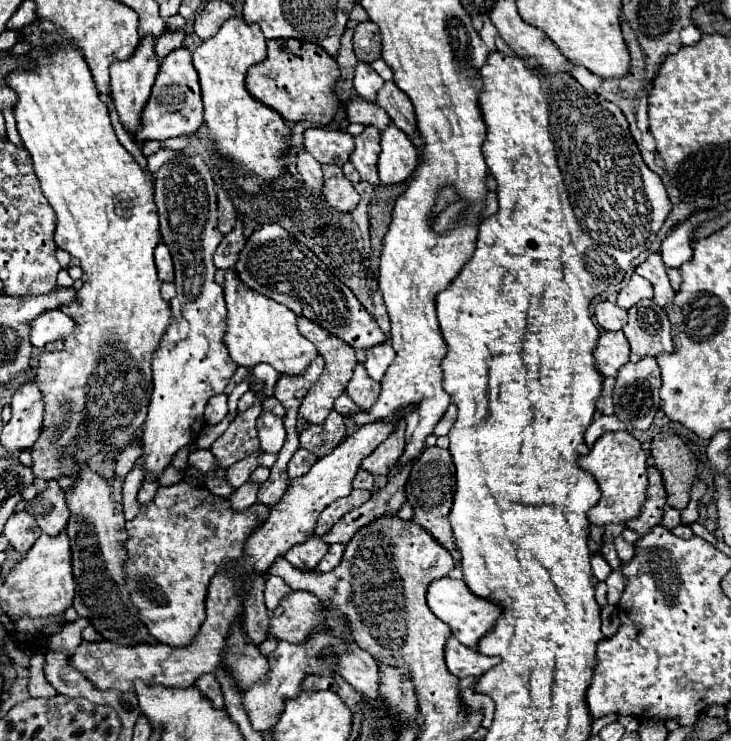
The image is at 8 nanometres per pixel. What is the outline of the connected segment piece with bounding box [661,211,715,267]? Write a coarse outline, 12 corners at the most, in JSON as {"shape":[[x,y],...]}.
{"shape":[[697,211],[673,227],[661,245],[667,267],[681,267],[691,257],[693,229],[709,211]]}

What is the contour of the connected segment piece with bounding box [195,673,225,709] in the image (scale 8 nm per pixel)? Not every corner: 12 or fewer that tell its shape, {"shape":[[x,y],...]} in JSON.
{"shape":[[213,673],[199,677],[195,687],[223,709],[223,691]]}

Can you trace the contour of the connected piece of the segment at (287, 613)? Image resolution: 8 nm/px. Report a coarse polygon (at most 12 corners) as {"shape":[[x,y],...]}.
{"shape":[[289,593],[271,613],[269,635],[303,643],[323,623],[321,603]]}

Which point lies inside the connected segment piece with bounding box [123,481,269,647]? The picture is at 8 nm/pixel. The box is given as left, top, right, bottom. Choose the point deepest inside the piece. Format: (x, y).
(182, 538)

